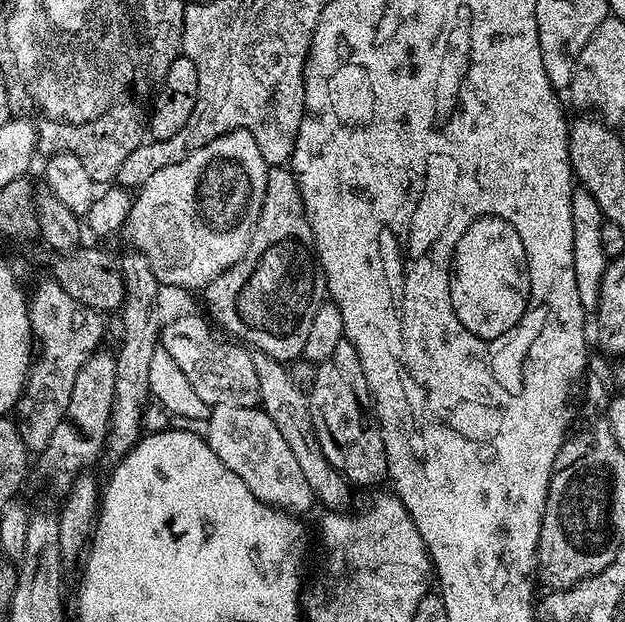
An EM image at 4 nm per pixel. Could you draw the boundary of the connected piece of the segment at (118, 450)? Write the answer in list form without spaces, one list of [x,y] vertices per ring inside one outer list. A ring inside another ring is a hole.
[[[129,251],[125,258],[120,258],[119,264],[125,284],[125,298],[119,310],[119,316],[121,316],[121,350],[116,350],[115,353],[117,358],[115,363],[115,399],[111,407],[107,438],[107,453],[108,456],[113,456],[113,459],[120,459],[125,454],[130,453],[143,436],[143,410],[151,401],[149,392],[151,355],[155,355],[155,351],[159,347],[162,327],[162,322],[157,321],[157,296],[163,292],[163,289],[158,282],[155,271],[151,271],[151,265],[147,263],[147,259],[142,253]]]

